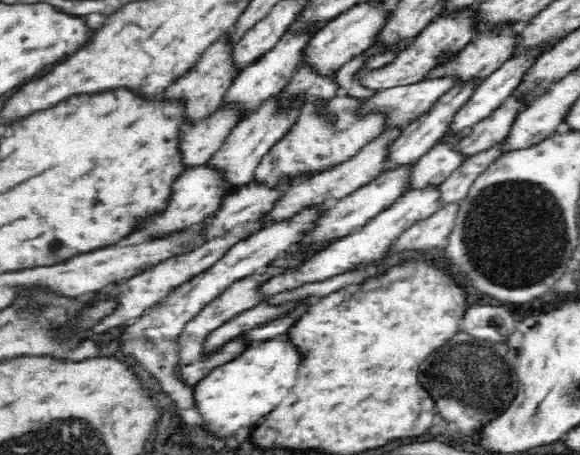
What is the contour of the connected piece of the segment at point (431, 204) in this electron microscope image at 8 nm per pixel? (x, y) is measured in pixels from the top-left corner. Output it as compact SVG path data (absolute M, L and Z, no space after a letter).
M429 186L429 188L423 188L423 190L409 190L397 198L387 210L383 210L377 216L370 218L367 224L345 236L330 241L322 249L303 259L302 263L295 265L295 268L285 268L283 272L271 276L267 282L259 284L257 290L263 296L263 300L267 300L267 298L271 298L279 292L299 288L305 282L307 284L309 282L321 282L321 280L327 280L331 276L353 271L357 269L357 266L376 265L379 260L384 258L389 245L400 234L403 234L413 223L425 220L431 214L435 214L440 208L436 186Z

